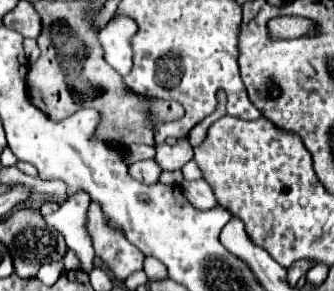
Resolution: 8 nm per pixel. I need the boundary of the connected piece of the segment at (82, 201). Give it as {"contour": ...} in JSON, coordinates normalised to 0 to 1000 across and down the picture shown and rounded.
{"contour":[[[231,660],[177,715],[177,729],[159,729],[135,749],[147,777],[171,784],[195,811],[201,845],[225,859],[243,900],[243,928],[263,942],[278,924],[284,893],[284,859],[260,797],[260,708],[269,694],[260,660]]]}

